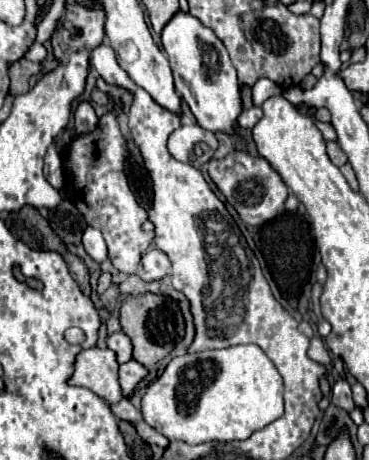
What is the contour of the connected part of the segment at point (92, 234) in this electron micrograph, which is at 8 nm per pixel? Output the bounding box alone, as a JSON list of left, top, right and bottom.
[81,227,107,263]

